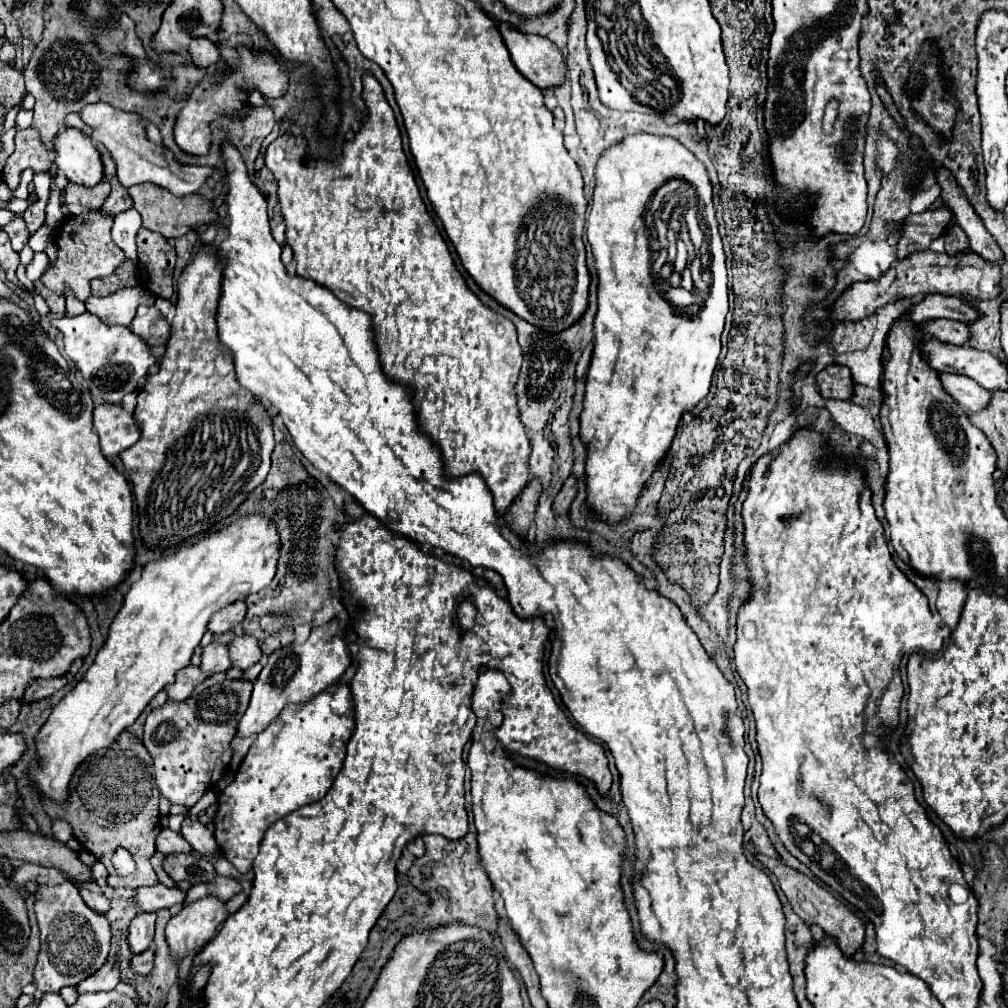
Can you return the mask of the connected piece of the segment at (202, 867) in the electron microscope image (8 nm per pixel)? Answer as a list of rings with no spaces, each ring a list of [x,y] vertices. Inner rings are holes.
[[[171,853],[163,859],[163,867],[175,883],[189,881],[195,885],[199,881],[211,881],[215,877],[211,861],[205,857],[195,857],[191,853]]]

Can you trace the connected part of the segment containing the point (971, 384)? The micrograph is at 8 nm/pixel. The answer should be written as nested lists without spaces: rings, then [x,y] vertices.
[[[941,373],[941,381],[943,381],[943,387],[955,397],[955,401],[959,401],[959,405],[963,405],[963,409],[969,413],[985,409],[991,401],[991,391],[983,389],[981,385],[977,385],[973,379],[965,375]]]

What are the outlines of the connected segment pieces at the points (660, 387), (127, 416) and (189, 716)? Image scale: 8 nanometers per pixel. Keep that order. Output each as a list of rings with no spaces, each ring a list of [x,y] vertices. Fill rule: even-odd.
[[[633,133],[633,135],[627,135],[627,137],[623,137],[623,139],[621,139],[621,141],[617,141],[617,143],[615,143],[615,145],[611,145],[611,147],[607,147],[607,149],[605,149],[605,151],[603,151],[603,155],[601,155],[601,157],[599,157],[599,161],[597,161],[597,165],[595,165],[595,191],[593,191],[593,203],[591,203],[591,209],[589,209],[589,215],[587,215],[587,227],[585,227],[585,233],[587,233],[587,241],[589,241],[589,245],[591,245],[591,249],[593,249],[593,255],[595,255],[595,263],[597,263],[597,265],[595,265],[595,267],[597,267],[597,275],[599,275],[599,311],[597,311],[597,317],[595,317],[595,329],[593,329],[593,335],[595,335],[595,339],[593,339],[593,343],[595,343],[595,349],[593,349],[593,357],[591,357],[591,367],[589,367],[589,377],[587,377],[587,393],[585,393],[585,401],[583,401],[583,413],[581,413],[581,439],[583,439],[583,441],[585,441],[585,443],[587,443],[587,449],[589,449],[589,457],[587,457],[587,489],[589,489],[589,505],[597,505],[597,509],[601,509],[601,513],[605,513],[605,517],[601,517],[601,519],[605,519],[605,521],[617,521],[617,517],[625,517],[625,509],[627,509],[627,507],[629,507],[629,505],[633,505],[633,501],[637,501],[637,497],[639,497],[639,493],[641,493],[641,489],[643,489],[643,485],[645,485],[645,481],[647,481],[647,477],[651,477],[651,473],[653,473],[653,469],[657,469],[657,465],[659,465],[659,461],[661,461],[661,459],[663,459],[663,457],[665,457],[665,453],[667,453],[667,451],[669,451],[669,447],[671,447],[671,443],[673,443],[673,439],[675,439],[675,433],[677,433],[677,427],[679,427],[679,423],[681,423],[681,417],[683,417],[683,413],[685,413],[685,411],[691,411],[691,409],[693,409],[693,407],[695,407],[695,405],[697,405],[697,401],[699,401],[699,399],[703,399],[703,397],[705,397],[705,395],[707,395],[707,393],[709,393],[709,387],[711,387],[711,377],[713,377],[713,371],[715,371],[715,367],[717,367],[717,357],[719,357],[719,351],[721,351],[721,341],[719,341],[719,337],[721,337],[721,333],[723,333],[723,323],[725,323],[725,315],[727,315],[727,309],[729,309],[729,305],[727,305],[727,271],[725,271],[725,251],[723,251],[723,243],[721,243],[721,235],[719,235],[719,231],[717,231],[717,219],[715,219],[715,207],[713,207],[713,185],[711,185],[711,179],[709,179],[709,175],[707,175],[707,169],[705,169],[705,165],[703,165],[703,163],[701,163],[701,161],[699,161],[699,159],[697,159],[697,157],[695,157],[695,155],[693,155],[693,153],[691,153],[691,151],[689,151],[689,149],[685,149],[685,147],[683,147],[683,145],[681,145],[681,143],[679,143],[679,141],[677,141],[677,139],[673,139],[673,137],[659,137],[659,135],[649,135],[649,133]],[[649,217],[651,217],[651,219],[653,219],[653,217],[655,217],[655,219],[653,219],[653,221],[661,221],[661,219],[663,219],[663,221],[673,221],[673,223],[679,223],[679,225],[683,225],[683,223],[685,223],[685,225],[687,225],[687,223],[693,223],[693,221],[697,221],[697,219],[699,219],[699,217],[701,217],[701,219],[699,219],[699,223],[701,223],[701,225],[699,225],[699,227],[701,227],[701,231],[699,231],[699,235],[701,235],[701,243],[699,243],[699,239],[697,239],[697,245],[695,245],[695,247],[699,247],[699,245],[701,245],[701,249],[699,249],[699,255],[701,255],[701,257],[699,257],[699,259],[701,259],[701,271],[699,271],[699,279],[701,279],[701,281],[699,281],[699,291],[693,291],[693,295],[695,295],[695,297],[697,297],[697,305],[695,305],[695,311],[693,311],[693,313],[687,313],[687,311],[683,311],[683,309],[677,309],[677,307],[675,307],[675,305],[671,305],[671,303],[669,303],[669,301],[667,301],[667,299],[665,299],[665,297],[663,297],[663,295],[661,295],[661,293],[659,293],[659,291],[657,291],[657,287],[655,287],[655,281],[653,281],[653,275],[651,275],[651,247],[649,247],[649,237],[647,237],[647,227],[645,227],[645,221],[643,221],[643,219],[649,219]]]
[[[101,403],[93,411],[93,423],[95,431],[99,435],[101,453],[109,459],[113,455],[119,455],[121,451],[129,449],[137,443],[141,429],[137,421],[133,421],[133,413],[125,411],[121,405]]]
[[[225,679],[185,701],[169,699],[149,713],[142,743],[153,757],[155,779],[163,797],[175,805],[193,807],[205,791],[225,775],[233,757],[229,743],[237,735],[237,723],[249,705],[251,689],[251,681]]]

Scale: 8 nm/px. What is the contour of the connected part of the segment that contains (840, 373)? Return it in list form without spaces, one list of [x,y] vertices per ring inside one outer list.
[[[829,365],[817,375],[821,397],[825,399],[851,399],[853,377],[845,365]]]

